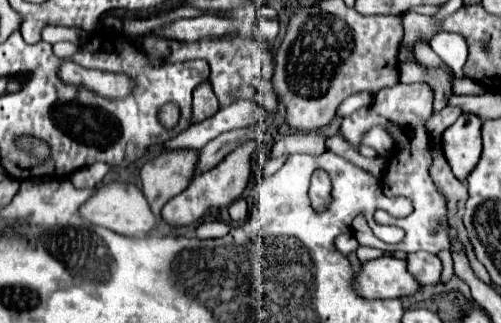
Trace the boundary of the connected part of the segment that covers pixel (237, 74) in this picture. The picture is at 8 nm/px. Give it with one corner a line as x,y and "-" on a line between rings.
226,35
216,39
202,39
194,43
182,43
182,41
168,41
162,37
146,37
140,47
144,47
146,53
156,55
166,61
188,61
188,59
204,59
208,61
212,73
212,89
220,101
220,105
230,105
232,97
230,91
238,89
240,85
254,85
258,95
256,101
266,109
276,107
276,97
272,95
272,43
270,41
256,41
252,35

